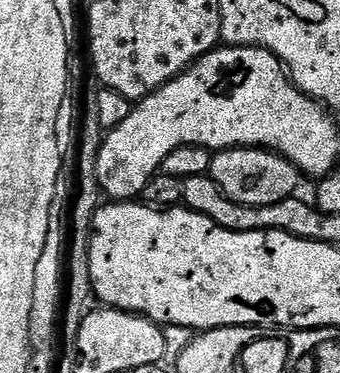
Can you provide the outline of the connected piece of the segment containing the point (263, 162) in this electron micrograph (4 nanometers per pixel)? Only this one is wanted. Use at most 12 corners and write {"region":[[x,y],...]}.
{"region":[[223,149],[208,175],[241,205],[299,192],[296,166],[269,149]]}

